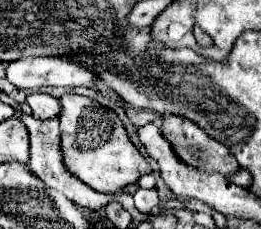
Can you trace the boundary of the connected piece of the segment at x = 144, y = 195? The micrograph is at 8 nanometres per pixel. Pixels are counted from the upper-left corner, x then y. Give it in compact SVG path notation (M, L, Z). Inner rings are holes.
M157 187L153 189L137 189L135 195L135 207L141 211L141 213L149 213L153 207L157 207L161 201L159 201L159 193L157 193Z

